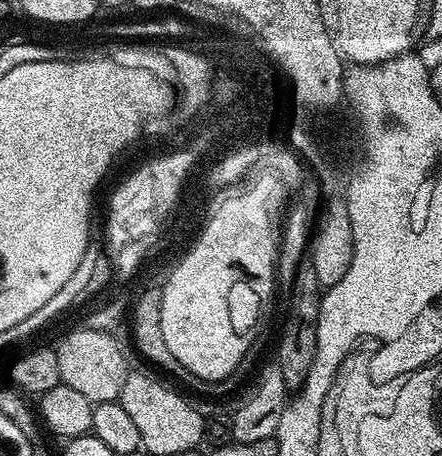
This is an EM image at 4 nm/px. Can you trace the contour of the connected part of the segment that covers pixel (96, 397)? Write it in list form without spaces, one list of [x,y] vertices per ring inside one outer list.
[[[80,326],[77,332],[70,333],[61,344],[55,345],[62,383],[78,390],[78,394],[83,394],[94,406],[119,401],[124,379],[130,371],[130,365],[124,361],[124,352],[115,339],[113,333],[100,333]]]

